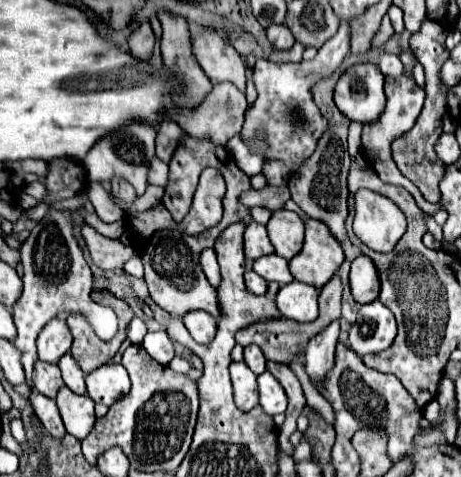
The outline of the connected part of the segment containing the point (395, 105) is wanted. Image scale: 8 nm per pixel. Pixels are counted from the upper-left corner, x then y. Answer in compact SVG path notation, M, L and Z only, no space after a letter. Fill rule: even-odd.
M403 50L399 58L401 58L401 62L403 62L403 66L405 66L405 72L403 72L401 76L385 76L387 106L385 106L385 110L383 110L383 114L379 116L377 122L363 126L363 152L367 154L367 158L369 158L371 166L373 166L373 170L377 172L377 176L379 176L385 184L403 186L405 190L411 192L411 196L417 200L417 206L419 206L425 214L433 214L435 210L439 210L439 204L429 204L429 202L421 196L421 192L413 186L413 182L407 180L407 178L399 172L399 168L395 166L395 162L393 162L393 158L391 158L391 142L393 142L397 136L401 136L401 134L405 134L407 130L413 128L413 124L415 124L415 120L417 120L417 116L419 116L421 108L423 108L423 102L425 102L425 90L419 88L419 86L415 84L415 78L413 78L413 66L417 64L415 54L413 54L411 50Z

